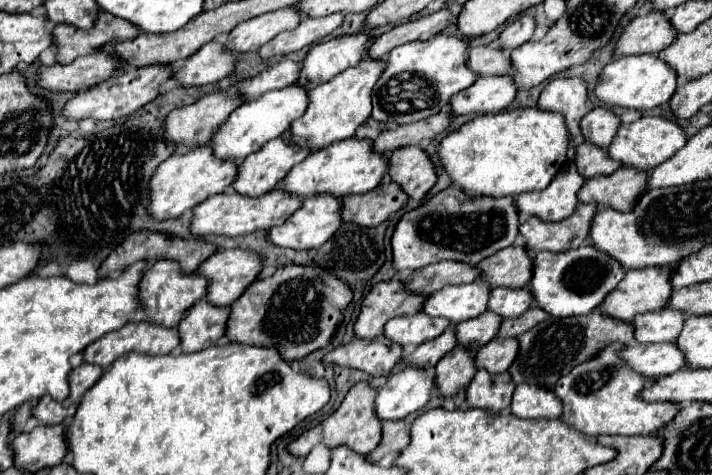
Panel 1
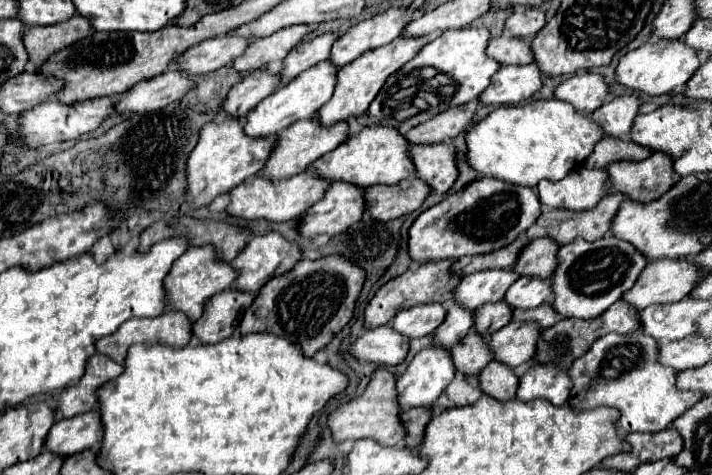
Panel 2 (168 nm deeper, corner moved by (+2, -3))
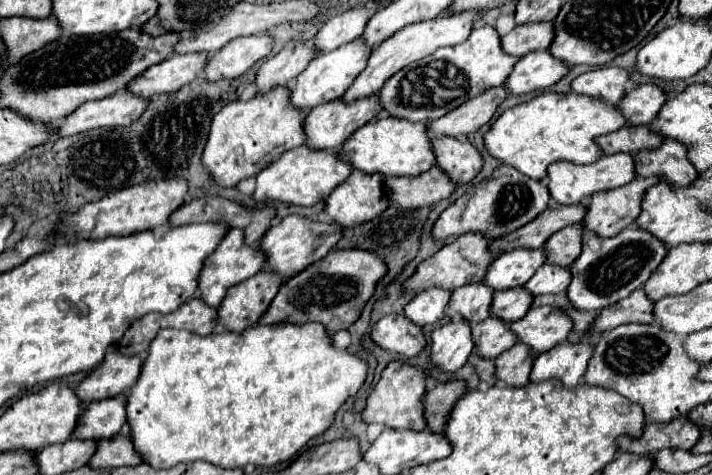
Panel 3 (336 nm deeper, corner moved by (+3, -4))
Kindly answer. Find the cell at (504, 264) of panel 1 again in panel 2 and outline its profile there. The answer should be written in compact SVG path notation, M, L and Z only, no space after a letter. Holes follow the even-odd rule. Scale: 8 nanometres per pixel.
M550 237L534 239L520 251L514 269L520 275L534 275L546 279L550 277L550 271L558 267L558 247L560 243L554 243Z

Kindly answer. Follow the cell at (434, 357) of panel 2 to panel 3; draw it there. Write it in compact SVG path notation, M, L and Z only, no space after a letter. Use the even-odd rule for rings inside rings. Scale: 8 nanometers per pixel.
M465 320L449 322L431 334L431 364L441 372L453 374L473 352L471 326Z

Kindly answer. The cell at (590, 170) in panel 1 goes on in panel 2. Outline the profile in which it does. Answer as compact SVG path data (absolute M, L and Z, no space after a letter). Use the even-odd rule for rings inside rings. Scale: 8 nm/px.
M602 137L592 155L586 159L584 167L606 167L614 161L620 161L620 159L646 159L650 157L652 151L646 151L644 147L638 147L636 143L630 143L628 139L614 139L614 137ZM624 153L624 155L622 155Z

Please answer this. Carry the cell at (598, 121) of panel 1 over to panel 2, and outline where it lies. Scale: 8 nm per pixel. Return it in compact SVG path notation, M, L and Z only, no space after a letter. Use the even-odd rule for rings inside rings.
M620 95L612 101L604 103L600 109L592 113L592 119L604 129L608 137L622 137L630 135L630 127L634 125L634 117L640 111L640 97L636 95Z

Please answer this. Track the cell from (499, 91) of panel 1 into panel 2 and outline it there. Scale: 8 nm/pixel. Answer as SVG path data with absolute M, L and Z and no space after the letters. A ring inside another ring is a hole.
M536 63L530 65L502 65L492 77L488 89L480 95L482 103L512 105L528 99L542 87L542 73Z

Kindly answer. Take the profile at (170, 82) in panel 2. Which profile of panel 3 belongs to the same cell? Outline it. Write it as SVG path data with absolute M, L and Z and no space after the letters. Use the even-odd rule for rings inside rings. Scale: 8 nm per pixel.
M121 90L113 96L107 96L97 102L85 102L77 112L73 112L65 122L57 126L59 136L79 134L91 128L113 128L113 126L129 126L135 122L149 106L149 100L141 96L133 96L129 90Z

